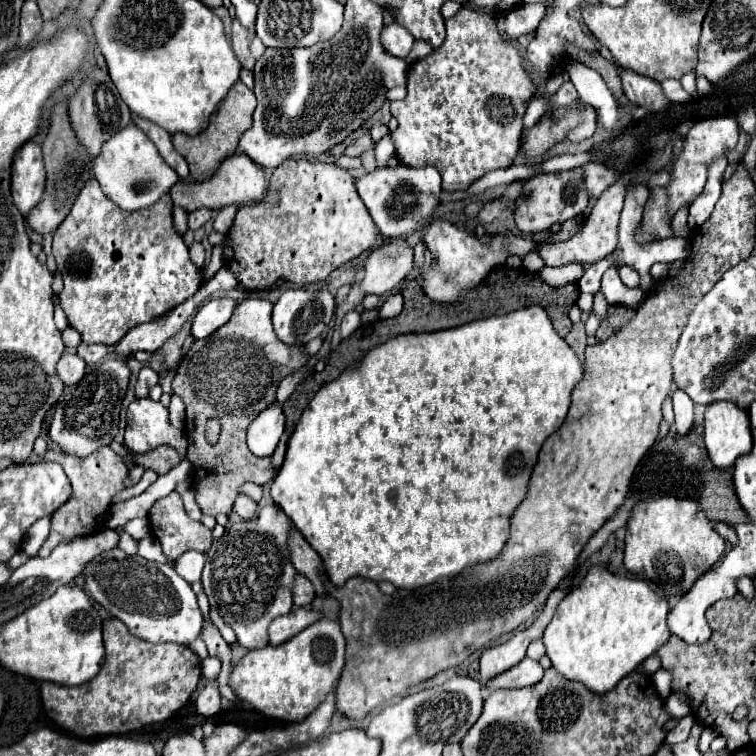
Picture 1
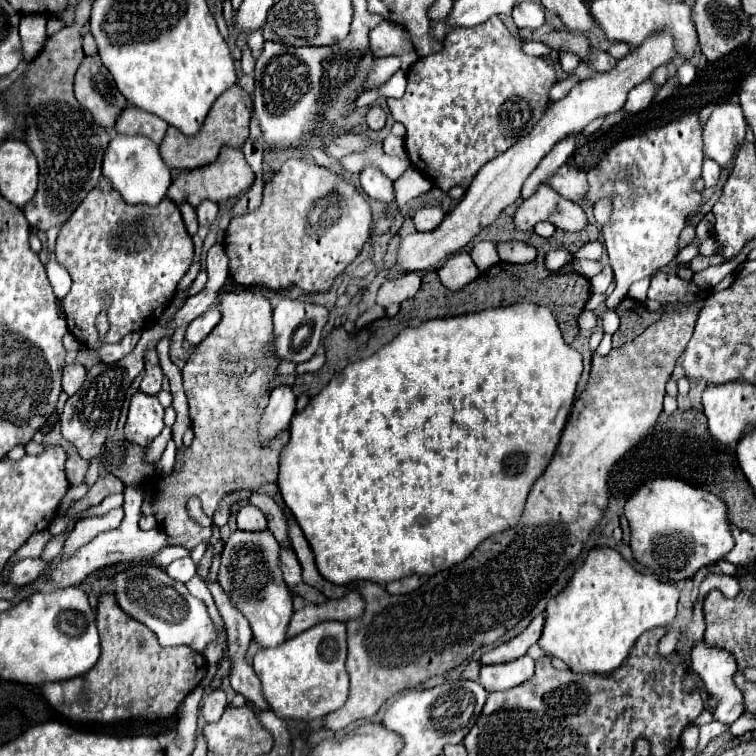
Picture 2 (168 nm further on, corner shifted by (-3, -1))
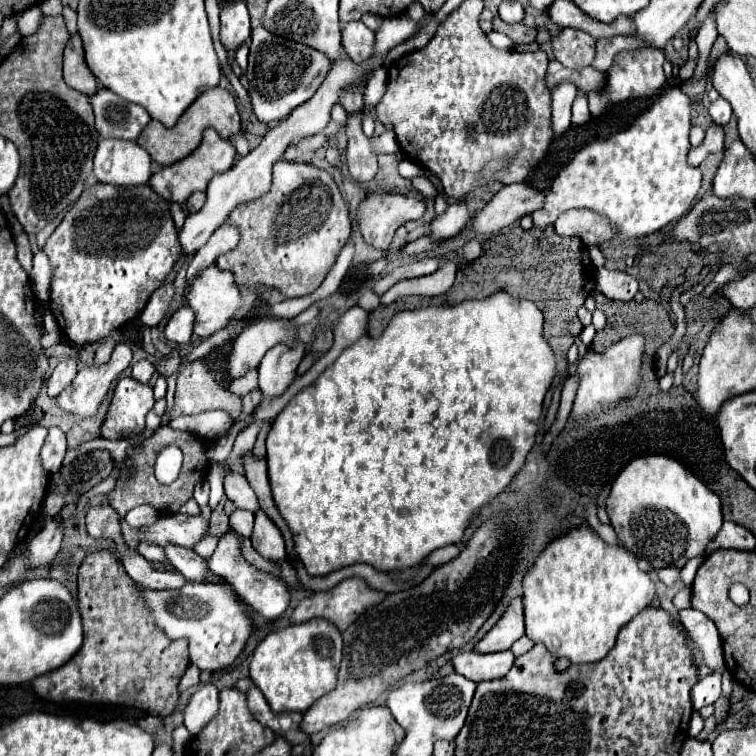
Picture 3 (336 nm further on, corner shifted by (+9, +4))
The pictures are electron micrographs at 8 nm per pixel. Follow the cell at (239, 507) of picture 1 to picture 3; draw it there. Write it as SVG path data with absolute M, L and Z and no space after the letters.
M236 509L230 515L230 529L236 531L238 535L242 535L242 537L250 537L252 529L254 529L254 515L248 513L248 511Z

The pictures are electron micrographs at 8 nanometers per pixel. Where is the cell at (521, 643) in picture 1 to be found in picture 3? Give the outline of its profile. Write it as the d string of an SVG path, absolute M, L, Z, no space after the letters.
M514 599L502 619L486 633L482 641L476 643L476 653L498 653L512 647L524 635L524 605L522 599Z

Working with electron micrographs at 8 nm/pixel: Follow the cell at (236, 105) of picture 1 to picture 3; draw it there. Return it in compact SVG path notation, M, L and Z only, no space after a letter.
M212 87L208 91L204 91L188 109L186 113L180 117L180 121L168 129L158 121L150 121L148 127L144 129L144 133L140 133L138 137L138 145L144 147L150 157L158 163L158 165L172 165L184 157L188 157L202 141L202 133L204 129L214 127L218 131L220 137L230 139L234 135L240 133L240 115L238 115L238 107L236 107L236 99L234 95L230 95L226 89L222 87Z

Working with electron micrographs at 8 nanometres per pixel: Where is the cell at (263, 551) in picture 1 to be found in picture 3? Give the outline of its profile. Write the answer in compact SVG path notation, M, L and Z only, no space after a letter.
M224 533L218 541L218 547L214 551L214 555L208 559L208 567L214 575L218 575L220 579L224 579L234 591L236 595L254 611L258 613L262 619L266 621L276 621L288 607L290 603L290 593L288 587L284 585L282 579L276 579L272 575L266 575L262 571L258 571L256 567L252 567L244 557L242 557L242 549L240 549L240 537L234 533Z

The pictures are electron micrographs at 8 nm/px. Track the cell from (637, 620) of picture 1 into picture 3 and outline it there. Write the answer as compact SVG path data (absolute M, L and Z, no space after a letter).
M590 527L572 529L554 539L536 559L534 567L524 577L524 617L526 635L534 643L544 643L554 657L566 657L572 663L592 663L608 655L616 643L618 631L642 609L650 607L656 597L656 585L648 573L640 571L636 557L624 549L606 545Z

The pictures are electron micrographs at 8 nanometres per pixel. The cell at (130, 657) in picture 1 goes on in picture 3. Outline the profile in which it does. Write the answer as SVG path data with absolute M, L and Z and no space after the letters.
M98 551L84 559L78 573L78 607L84 625L84 645L68 665L54 669L46 675L40 675L32 681L36 695L46 701L66 703L66 701L84 701L84 703L114 703L114 705L132 705L138 701L138 709L156 715L170 715L178 701L178 683L184 671L190 665L188 659L188 641L164 637L144 605L142 597L134 589L134 581L126 575L124 567L116 561L110 551Z

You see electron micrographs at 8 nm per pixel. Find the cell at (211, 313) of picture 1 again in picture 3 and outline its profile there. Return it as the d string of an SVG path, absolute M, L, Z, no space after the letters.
M188 305L180 307L166 323L166 329L164 329L164 335L168 341L172 343L178 343L178 345L186 345L190 343L190 337L192 337L192 329L194 329L194 321L196 321L196 315L192 309L188 309Z

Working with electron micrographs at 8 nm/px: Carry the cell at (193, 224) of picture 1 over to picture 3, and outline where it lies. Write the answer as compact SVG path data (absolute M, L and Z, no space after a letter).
M196 191L196 193L192 193L190 199L186 201L186 207L188 207L190 213L196 213L196 211L202 209L204 201L206 201L206 193L198 193L198 191Z

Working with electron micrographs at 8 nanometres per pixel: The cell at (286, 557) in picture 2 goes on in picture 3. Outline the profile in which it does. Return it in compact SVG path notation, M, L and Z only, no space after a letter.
M264 511L256 513L256 525L252 531L252 547L268 561L284 561L286 559L286 549L284 549L284 537L280 533L280 529L276 529L272 525L272 521L268 521L268 517L264 515Z

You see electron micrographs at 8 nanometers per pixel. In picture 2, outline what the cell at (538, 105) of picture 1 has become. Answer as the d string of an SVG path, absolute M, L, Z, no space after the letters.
M570 74L568 78L556 82L556 84L552 86L552 90L550 90L550 100L552 100L552 102L554 102L554 100L560 100L560 98L566 96L566 94L572 90L572 86L576 86L578 82L580 82L580 78L578 78L576 74Z

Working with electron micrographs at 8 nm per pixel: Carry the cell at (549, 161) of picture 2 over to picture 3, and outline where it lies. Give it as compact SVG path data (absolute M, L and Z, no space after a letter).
M562 83L552 91L552 133L564 135L570 129L570 107L576 97L576 85Z

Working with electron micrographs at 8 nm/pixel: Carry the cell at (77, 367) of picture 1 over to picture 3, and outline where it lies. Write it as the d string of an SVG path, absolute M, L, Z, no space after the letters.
M74 357L62 359L62 361L54 367L54 371L52 371L52 375L50 375L48 383L46 383L48 395L50 395L50 397L56 397L58 393L62 393L62 391L74 381L76 373L78 373L78 363L76 363L76 359L74 359Z

